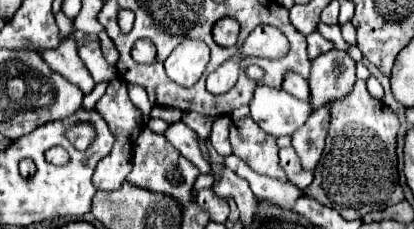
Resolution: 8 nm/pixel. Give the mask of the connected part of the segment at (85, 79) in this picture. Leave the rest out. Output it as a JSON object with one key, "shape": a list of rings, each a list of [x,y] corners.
{"shape":[[[74,38],[62,40],[60,48],[56,48],[56,50],[42,52],[42,58],[46,60],[46,64],[54,72],[66,76],[72,84],[76,84],[78,88],[82,88],[84,94],[90,94],[92,92],[94,80],[92,80],[88,68],[82,64],[80,56],[78,56],[78,48],[76,48]]]}

